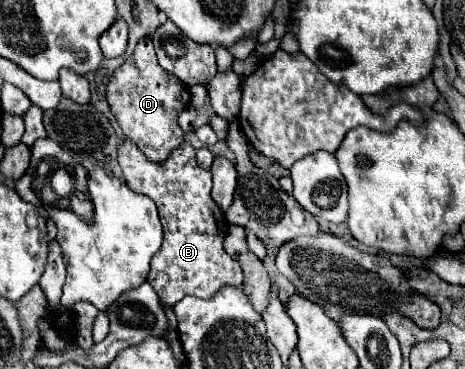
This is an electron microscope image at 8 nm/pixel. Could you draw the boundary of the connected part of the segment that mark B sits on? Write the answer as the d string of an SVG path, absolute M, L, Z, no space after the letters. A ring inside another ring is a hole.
M125 139L119 145L119 165L127 187L153 199L159 209L163 243L151 259L147 281L157 291L161 303L173 307L185 295L211 299L225 285L239 287L243 281L241 267L223 251L227 219L211 199L211 173L197 165L195 149L189 143L181 143L165 163L151 163L131 141Z

